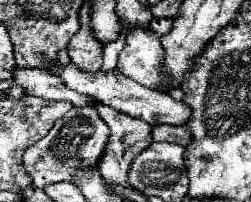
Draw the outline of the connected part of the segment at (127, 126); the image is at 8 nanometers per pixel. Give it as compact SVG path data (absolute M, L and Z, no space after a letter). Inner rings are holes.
M96 101L92 107L98 111L98 115L106 121L106 125L112 131L106 143L104 155L100 157L100 171L106 181L128 185L126 171L134 155L152 143L152 137L150 137L152 127L142 119L124 115L100 101Z

